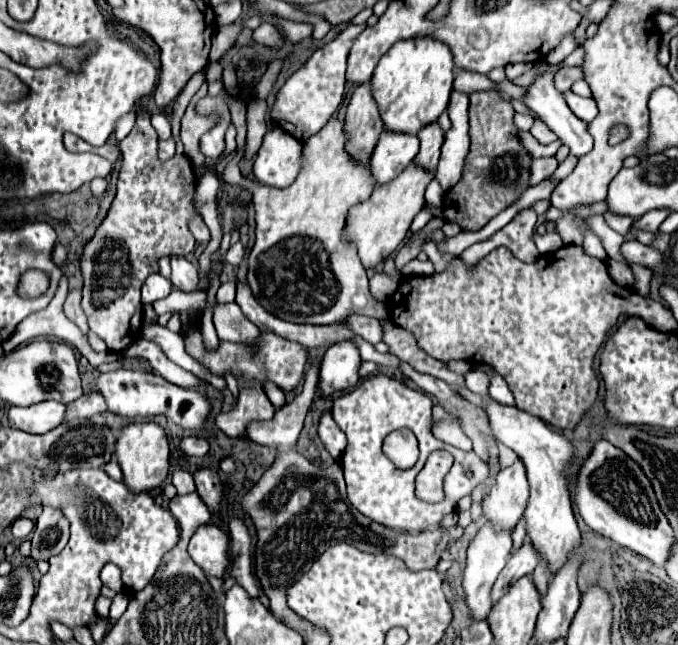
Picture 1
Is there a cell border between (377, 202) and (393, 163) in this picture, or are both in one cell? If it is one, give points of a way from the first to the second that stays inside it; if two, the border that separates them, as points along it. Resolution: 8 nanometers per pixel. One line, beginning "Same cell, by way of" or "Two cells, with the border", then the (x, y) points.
Two cells, with the border (376, 185), (386, 184), (387, 182), (390, 182), (391, 180), (393, 180), (393, 178), (396, 178), (412, 161), (414, 161)

